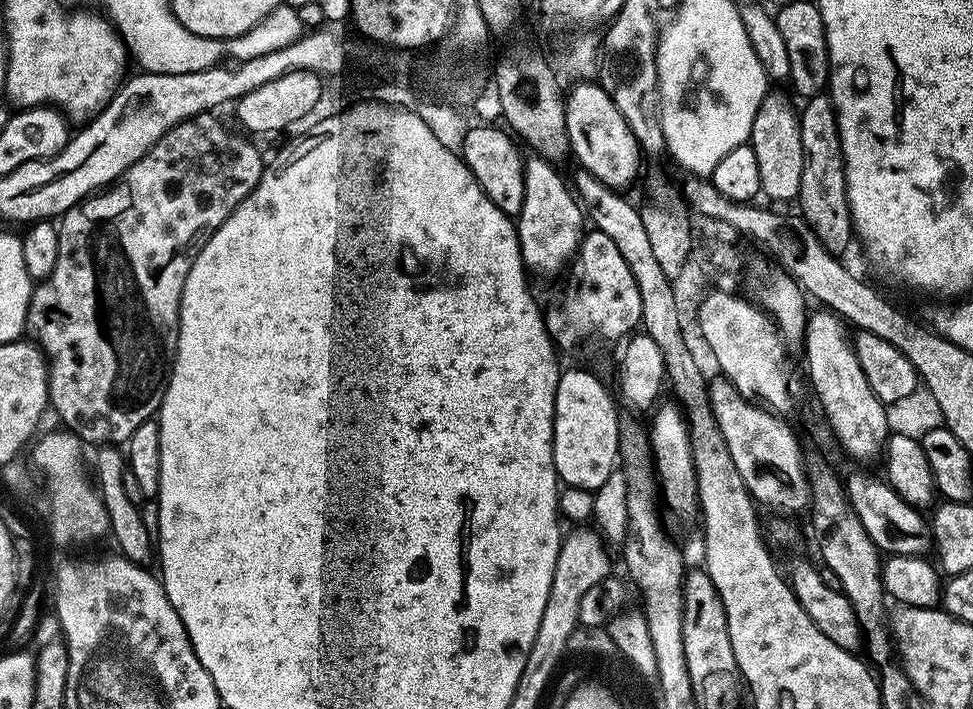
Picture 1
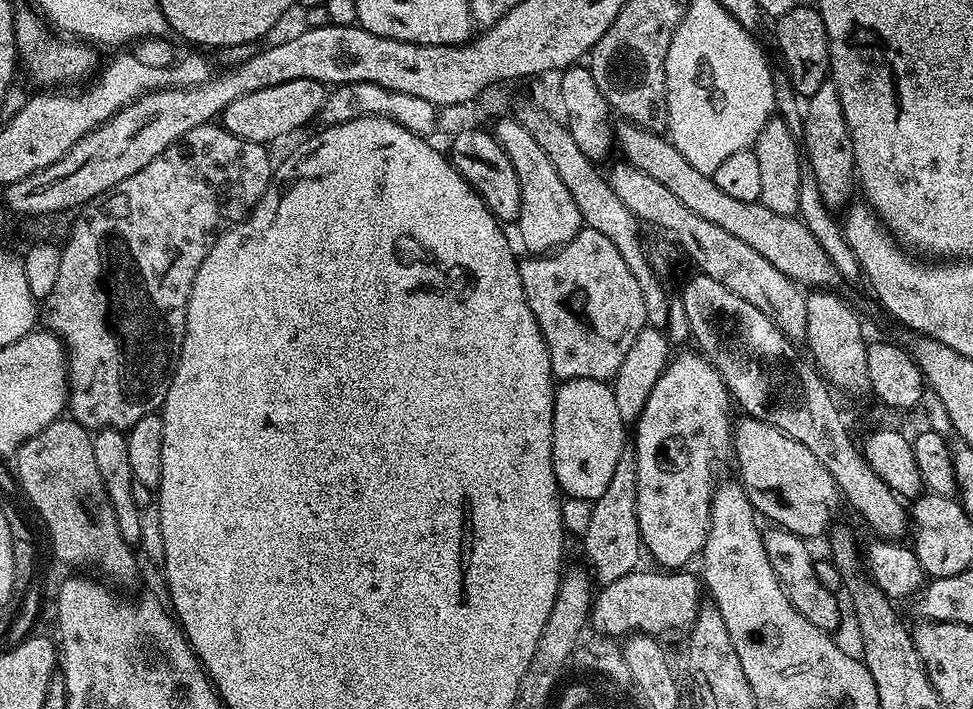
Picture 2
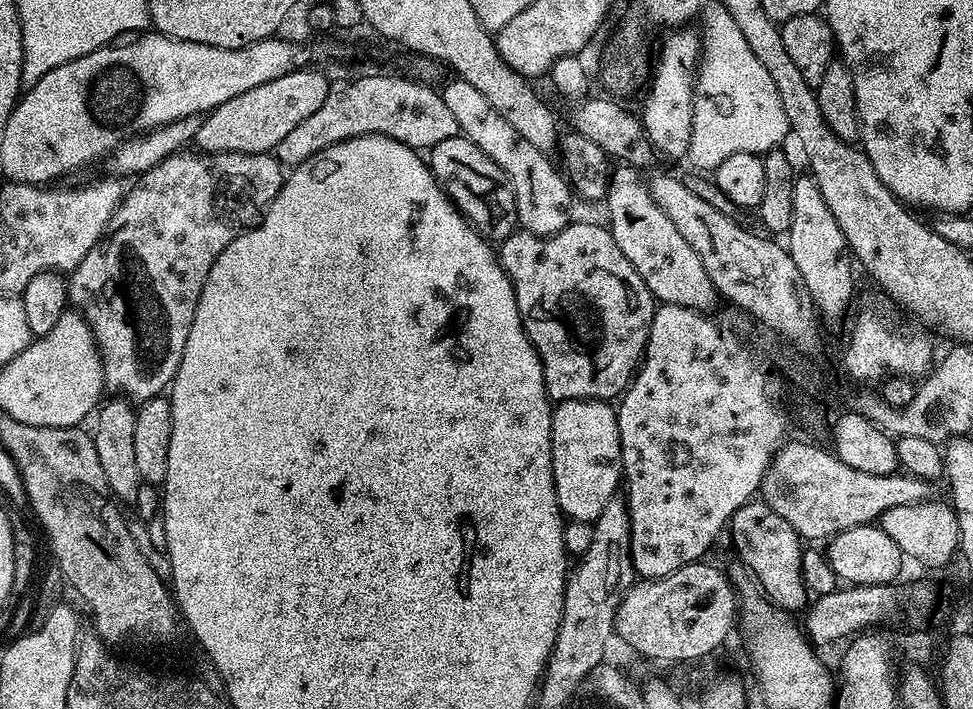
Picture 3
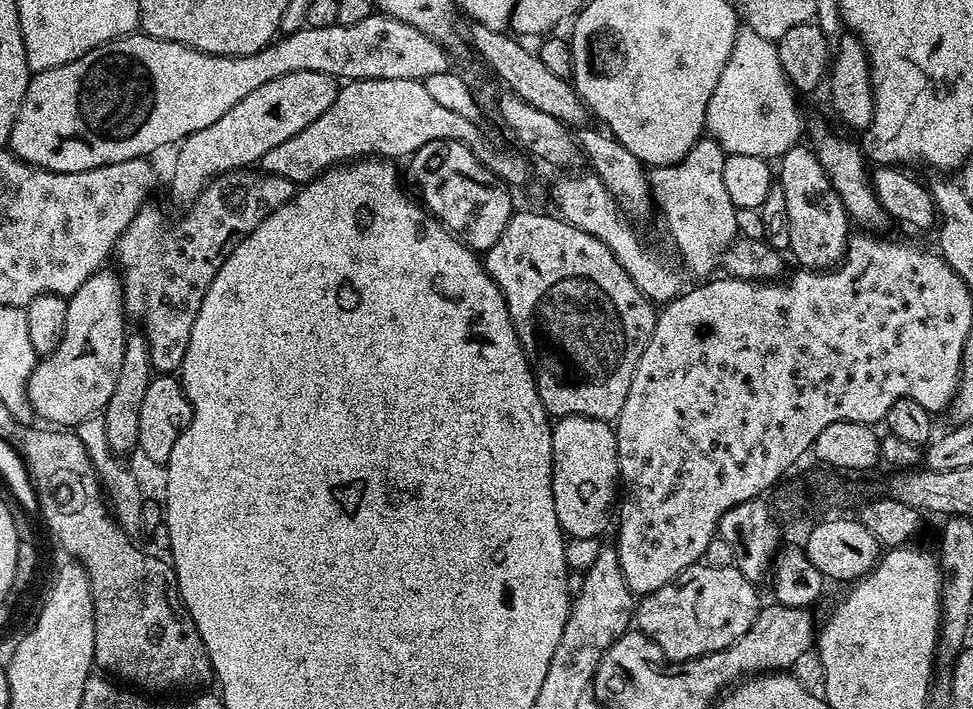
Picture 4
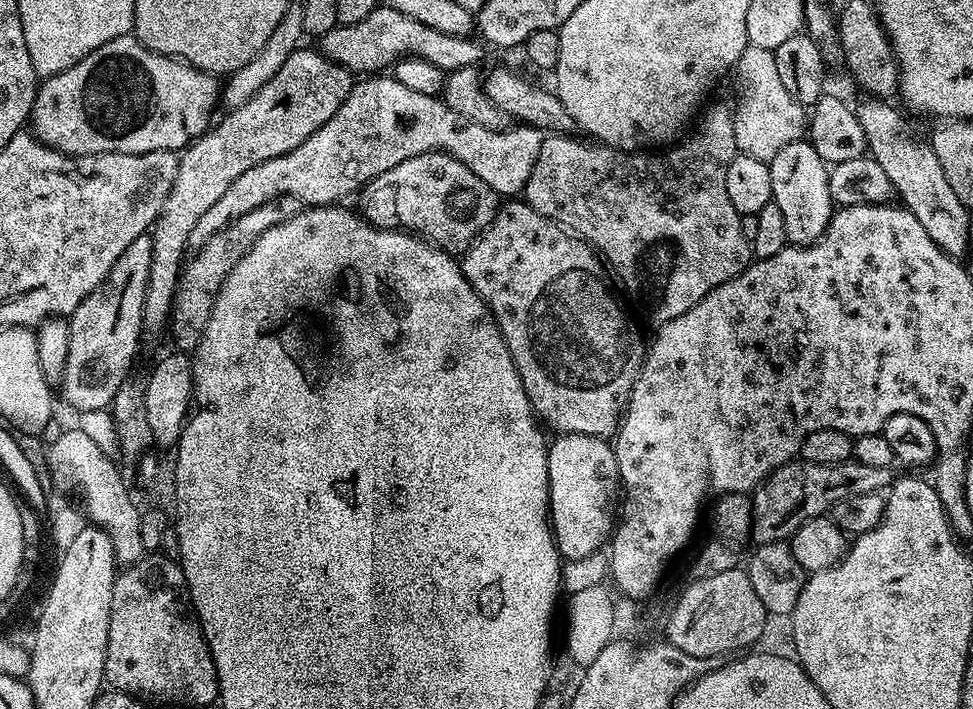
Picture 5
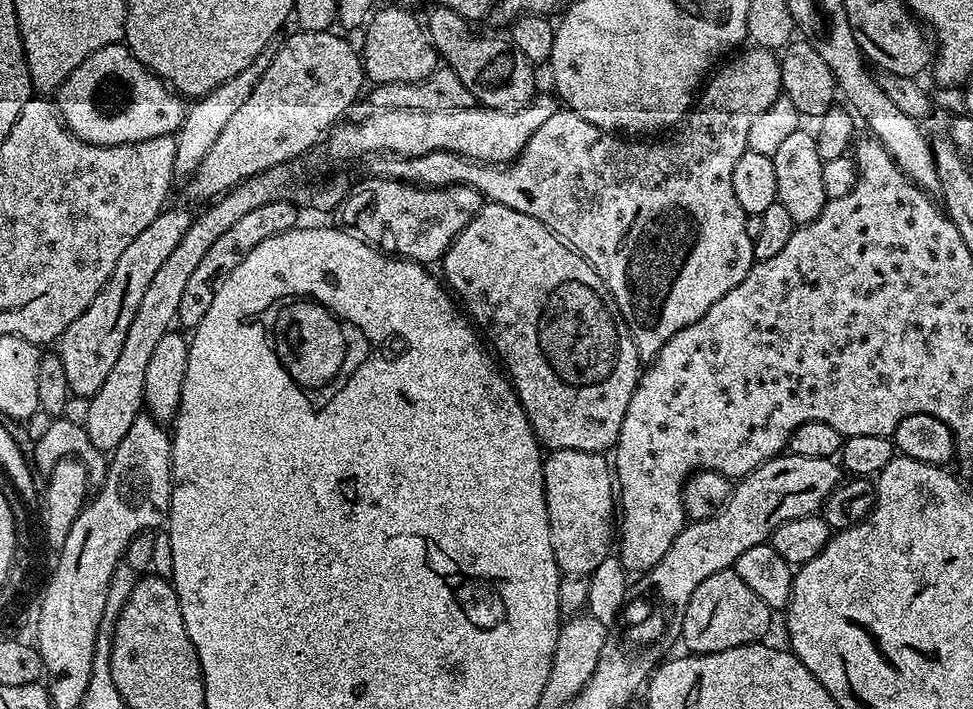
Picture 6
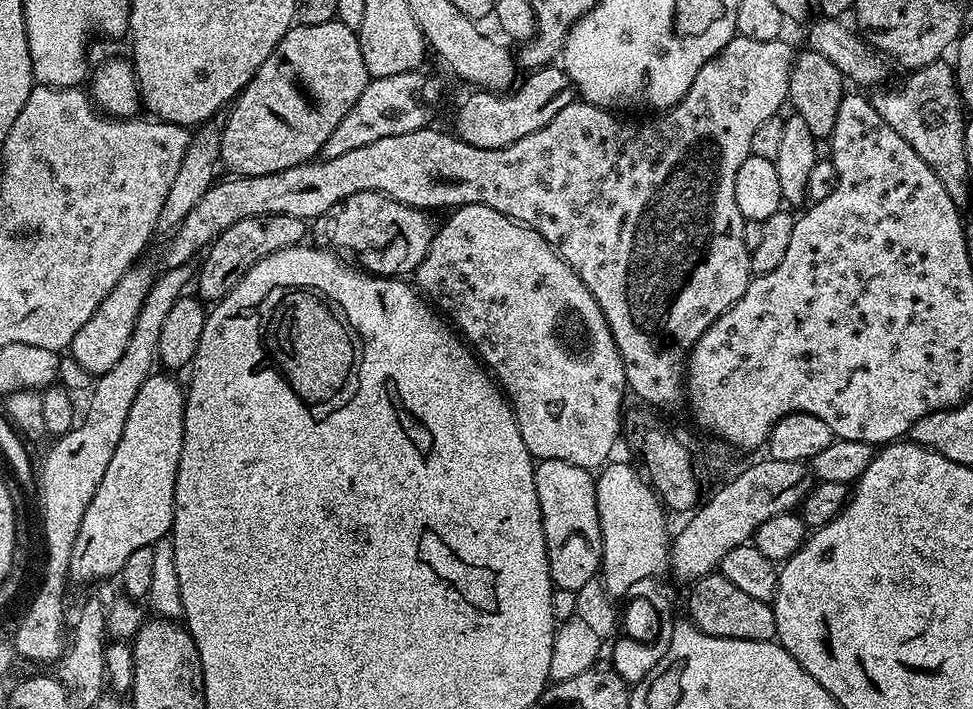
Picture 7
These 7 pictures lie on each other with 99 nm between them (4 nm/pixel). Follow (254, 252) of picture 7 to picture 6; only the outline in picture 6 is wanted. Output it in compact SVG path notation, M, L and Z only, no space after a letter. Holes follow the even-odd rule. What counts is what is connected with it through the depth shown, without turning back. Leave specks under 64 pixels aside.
M279 200L266 206L258 206L258 210L250 210L246 218L238 218L238 222L234 222L234 226L230 226L230 230L226 230L226 234L222 234L222 238L218 238L218 242L214 242L210 250L206 250L202 262L198 262L194 274L190 274L190 282L186 282L186 291L182 293L182 302L178 306L178 324L181 329L195 330L198 322L206 318L206 310L210 310L210 302L214 302L214 286L220 283L226 270L238 266L238 262L242 262L242 258L246 258L246 254L250 254L250 250L254 250L258 242L266 242L266 238L274 234L282 234L297 227L299 220L296 219L299 218L300 212L295 207L299 208L290 200Z

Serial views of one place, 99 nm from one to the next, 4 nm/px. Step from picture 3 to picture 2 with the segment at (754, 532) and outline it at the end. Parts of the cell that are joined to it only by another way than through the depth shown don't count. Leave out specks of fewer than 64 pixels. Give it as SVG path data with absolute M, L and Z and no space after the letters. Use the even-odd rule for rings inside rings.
M772 526L763 533L764 549L766 558L770 558L770 566L774 574L780 579L780 584L784 587L784 593L790 598L794 610L802 614L814 626L818 626L823 632L835 633L835 628L840 624L840 604L837 593L826 590L822 582L818 582L816 569L814 567L814 555L807 548L805 537L794 534L790 530L779 526Z

